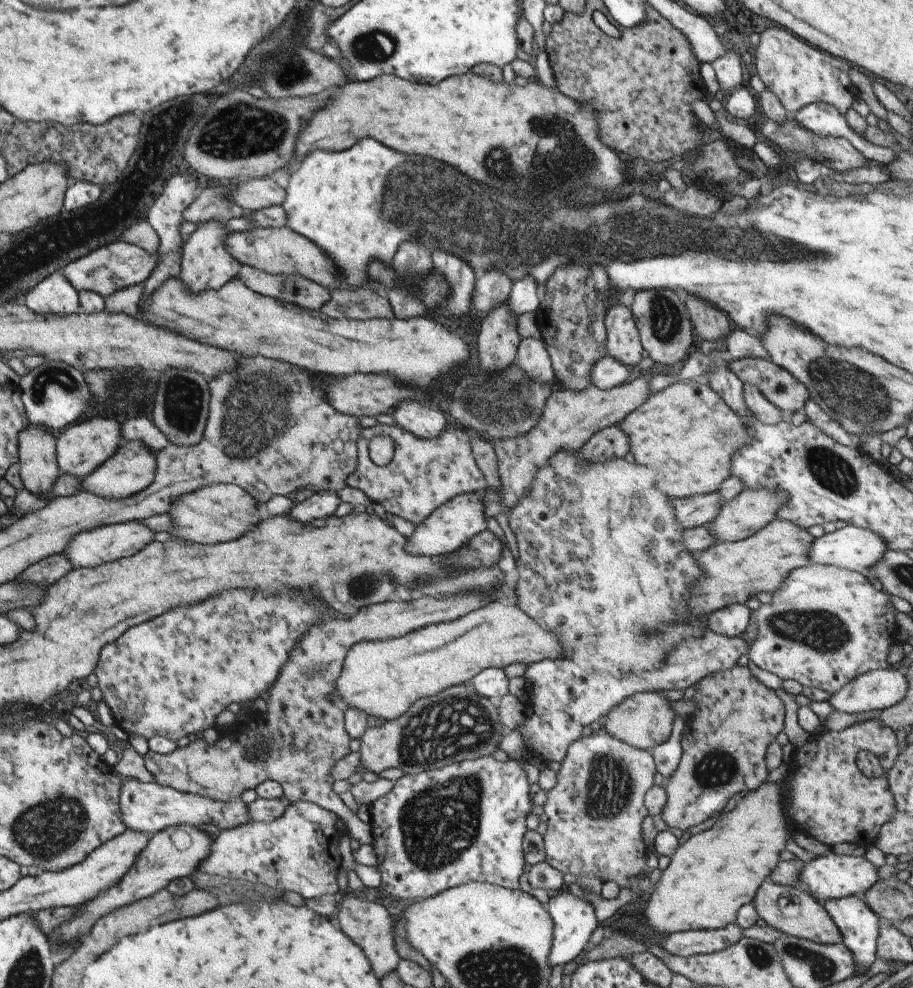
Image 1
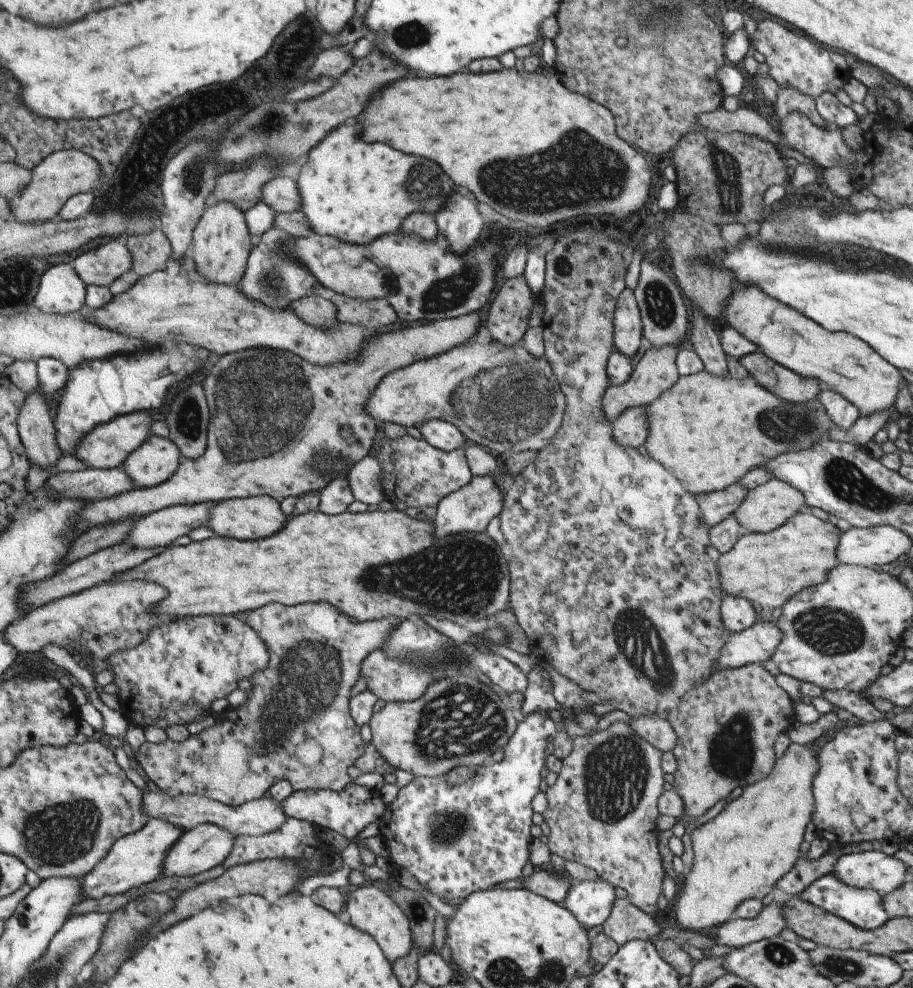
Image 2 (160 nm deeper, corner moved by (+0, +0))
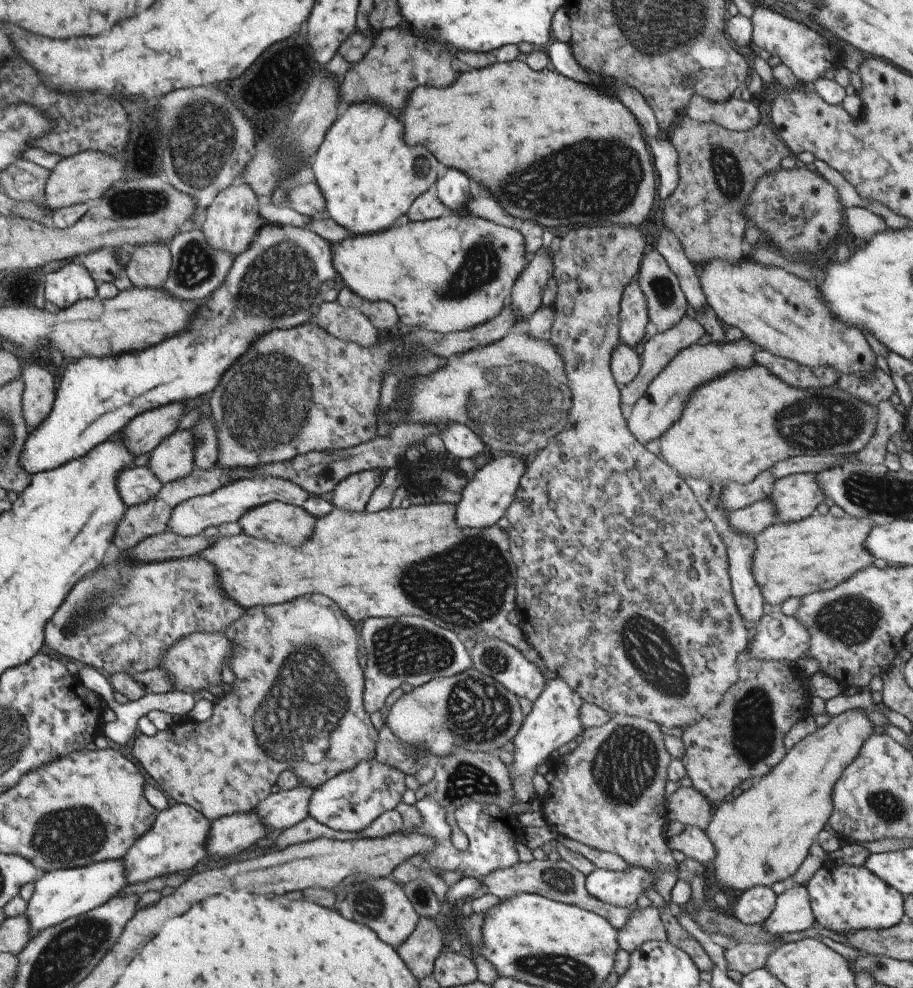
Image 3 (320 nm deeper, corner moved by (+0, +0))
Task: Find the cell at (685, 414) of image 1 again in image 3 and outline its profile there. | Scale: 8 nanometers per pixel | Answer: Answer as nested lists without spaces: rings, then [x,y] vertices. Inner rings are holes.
[[[753,364],[747,368],[731,369],[724,375],[716,379],[706,382],[705,385],[698,387],[684,404],[681,416],[659,437],[660,453],[659,457],[673,470],[675,474],[683,480],[685,477],[711,479],[719,481],[723,486],[730,482],[738,482],[739,484],[747,484],[752,481],[760,472],[772,468],[779,461],[797,456],[797,455],[853,455],[859,452],[874,435],[878,419],[877,408],[867,401],[861,400],[859,397],[853,396],[847,391],[841,390],[837,385],[829,385],[826,387],[817,387],[816,389],[798,389],[794,386],[785,384],[781,379],[772,375],[767,368],[761,365]]]

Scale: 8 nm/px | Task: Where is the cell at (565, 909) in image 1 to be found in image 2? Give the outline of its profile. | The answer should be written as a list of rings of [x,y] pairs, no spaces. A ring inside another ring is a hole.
[[[602,878],[572,882],[563,905],[586,928],[602,925],[609,916],[615,897],[615,887]]]

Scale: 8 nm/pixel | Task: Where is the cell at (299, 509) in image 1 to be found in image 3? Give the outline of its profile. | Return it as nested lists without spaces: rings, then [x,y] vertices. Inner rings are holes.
[[[369,469],[346,476],[326,497],[338,509],[363,511],[385,469]]]

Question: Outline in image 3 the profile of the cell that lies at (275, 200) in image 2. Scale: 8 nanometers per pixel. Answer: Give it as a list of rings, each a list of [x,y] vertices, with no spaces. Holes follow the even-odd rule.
[[[316,182],[302,183],[288,189],[286,203],[299,214],[315,218],[324,210],[325,199]]]

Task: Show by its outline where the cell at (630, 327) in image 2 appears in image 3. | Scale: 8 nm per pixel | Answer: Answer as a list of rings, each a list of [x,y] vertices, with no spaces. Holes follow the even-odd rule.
[[[637,281],[625,285],[620,296],[618,337],[630,347],[643,338],[648,322],[646,300]]]

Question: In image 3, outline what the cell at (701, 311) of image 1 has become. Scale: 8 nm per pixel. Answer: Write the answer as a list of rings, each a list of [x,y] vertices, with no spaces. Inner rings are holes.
[[[687,116],[680,119],[676,124],[676,127],[670,131],[669,140],[671,144],[675,147],[677,158],[678,158],[678,183],[673,189],[673,192],[664,198],[663,200],[663,215],[662,222],[663,227],[667,227],[673,234],[674,237],[679,239],[680,245],[684,250],[685,256],[690,260],[693,266],[700,265],[705,261],[710,261],[713,259],[723,259],[729,261],[731,264],[740,262],[743,259],[743,248],[741,247],[741,239],[743,237],[743,232],[747,228],[747,218],[742,216],[742,206],[746,201],[746,198],[750,195],[751,189],[755,184],[757,178],[759,178],[763,173],[774,171],[779,168],[779,162],[783,160],[786,156],[791,153],[788,146],[777,136],[775,130],[771,128],[766,128],[763,122],[758,122],[755,126],[744,131],[730,131],[729,129],[723,128],[722,126],[716,125],[712,122],[697,122],[692,118]]]

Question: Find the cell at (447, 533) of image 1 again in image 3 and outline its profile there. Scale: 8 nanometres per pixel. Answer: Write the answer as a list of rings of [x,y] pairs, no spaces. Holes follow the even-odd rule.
[[[493,456],[491,460],[474,472],[473,478],[461,490],[461,498],[454,504],[455,522],[460,527],[487,528],[506,513],[506,508],[515,496],[521,475],[526,471],[523,459],[516,456]]]

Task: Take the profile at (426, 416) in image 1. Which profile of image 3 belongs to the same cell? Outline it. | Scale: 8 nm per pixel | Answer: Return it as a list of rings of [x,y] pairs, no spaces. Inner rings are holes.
[[[449,423],[438,436],[445,445],[445,453],[457,459],[473,459],[483,448],[483,441],[472,430],[459,423]]]

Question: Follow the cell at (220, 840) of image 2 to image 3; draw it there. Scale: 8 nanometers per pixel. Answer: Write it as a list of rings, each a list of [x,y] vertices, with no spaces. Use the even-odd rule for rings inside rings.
[[[253,810],[219,817],[210,821],[210,832],[206,838],[206,858],[211,855],[219,855],[220,860],[233,858],[267,841],[271,835]]]

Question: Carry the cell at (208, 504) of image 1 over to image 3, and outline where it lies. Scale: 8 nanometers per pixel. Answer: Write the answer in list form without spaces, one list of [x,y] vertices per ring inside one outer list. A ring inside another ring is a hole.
[[[273,501],[244,512],[237,522],[247,536],[301,546],[309,540],[315,520],[302,507]]]

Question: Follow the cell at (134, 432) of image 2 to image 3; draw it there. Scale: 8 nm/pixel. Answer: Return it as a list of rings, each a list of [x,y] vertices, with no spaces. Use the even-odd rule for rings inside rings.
[[[175,402],[135,416],[121,432],[125,434],[127,448],[131,448],[135,456],[150,453],[164,438],[177,430],[177,422],[181,414],[184,415],[183,408],[183,403]]]

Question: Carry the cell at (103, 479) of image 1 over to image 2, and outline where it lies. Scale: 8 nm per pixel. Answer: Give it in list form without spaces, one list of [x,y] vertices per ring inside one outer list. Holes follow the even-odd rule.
[[[151,435],[124,460],[121,466],[132,478],[134,488],[154,487],[166,481],[180,463],[180,452],[169,437]]]

